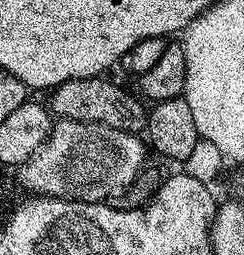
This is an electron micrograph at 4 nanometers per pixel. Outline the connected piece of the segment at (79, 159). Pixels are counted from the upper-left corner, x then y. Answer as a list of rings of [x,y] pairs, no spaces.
[[[56,119],[47,141],[24,164],[18,165],[17,172],[28,193],[98,204],[111,198],[107,196],[113,195],[118,188],[127,190],[134,185],[144,171],[147,152],[148,145],[136,133],[104,124]]]

